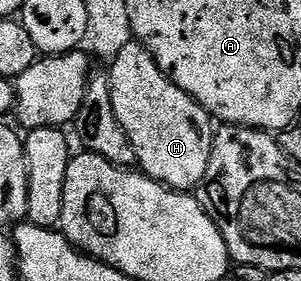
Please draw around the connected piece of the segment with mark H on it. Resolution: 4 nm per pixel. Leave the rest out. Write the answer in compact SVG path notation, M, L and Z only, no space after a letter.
M128 43L111 60L110 66L108 80L112 86L114 113L126 129L139 170L172 191L188 193L199 188L212 152L214 120L208 110L178 89L141 43Z

